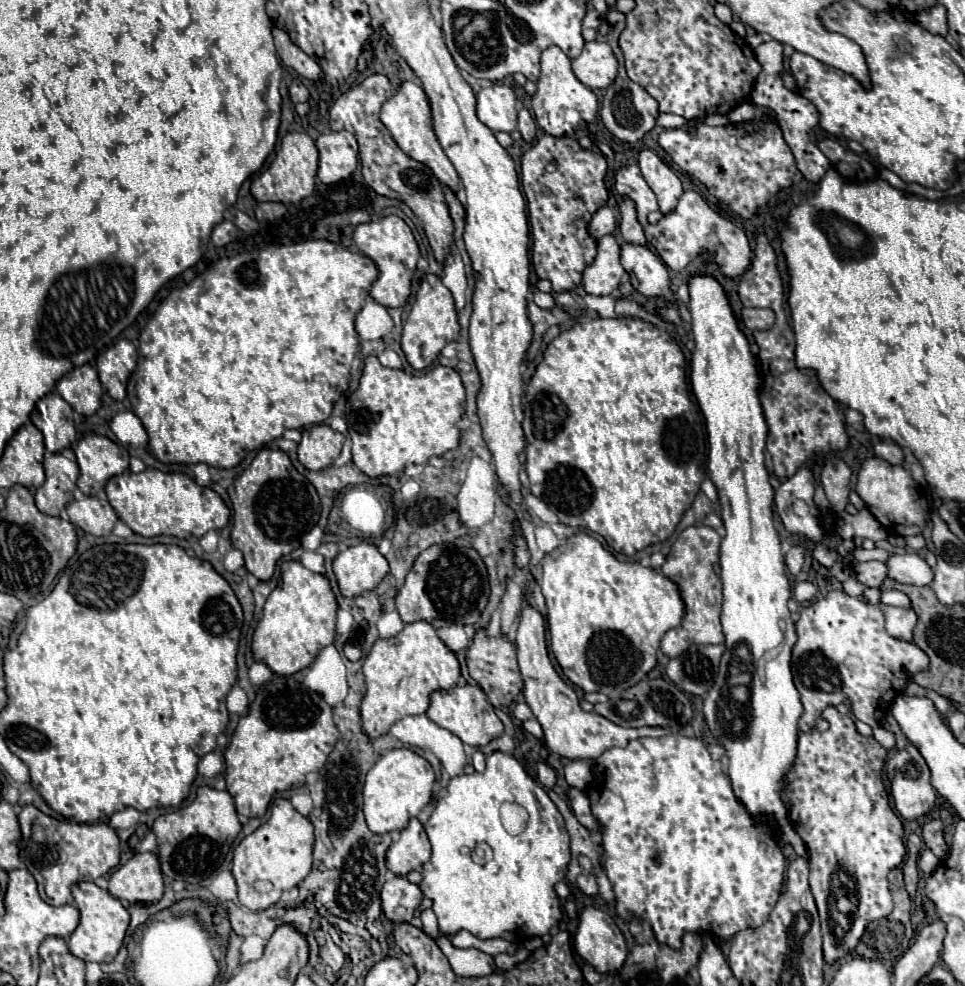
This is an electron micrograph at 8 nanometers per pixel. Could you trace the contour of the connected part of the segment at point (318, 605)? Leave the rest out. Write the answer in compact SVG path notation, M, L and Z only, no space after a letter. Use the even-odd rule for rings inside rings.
M298 560L284 561L281 564L281 580L282 584L268 596L268 600L264 604L264 616L258 622L254 636L252 636L252 652L254 652L254 660L268 664L276 674L290 676L290 674L296 674L298 670L310 666L314 662L314 658L318 656L318 652L324 646L334 642L338 604L336 604L336 596L332 592L328 578L324 574L310 572Z

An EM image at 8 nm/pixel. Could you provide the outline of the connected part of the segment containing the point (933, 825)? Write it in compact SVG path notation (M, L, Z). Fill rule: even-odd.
M932 818L930 822L924 824L922 828L922 840L924 844L942 860L948 854L948 846L944 842L944 826L940 822L940 818Z

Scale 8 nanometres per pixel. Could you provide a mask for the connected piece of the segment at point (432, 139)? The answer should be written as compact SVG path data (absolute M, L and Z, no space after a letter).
M404 82L398 90L396 96L392 96L384 106L382 106L382 122L384 126L390 130L392 138L396 140L396 144L414 160L426 164L432 174L438 178L440 184L448 186L450 190L458 192L458 172L454 170L454 166L450 164L448 156L444 154L436 134L434 134L434 128L432 128L432 112L430 112L430 102L428 102L428 96L424 94L424 90L420 86L416 86L414 82Z

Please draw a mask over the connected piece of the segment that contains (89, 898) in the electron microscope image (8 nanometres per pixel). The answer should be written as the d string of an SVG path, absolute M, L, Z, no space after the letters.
M76 882L72 886L72 894L76 908L80 910L80 924L68 940L70 952L84 962L112 962L122 946L126 928L130 924L128 910L118 898L114 898L108 890L98 888L94 882Z

